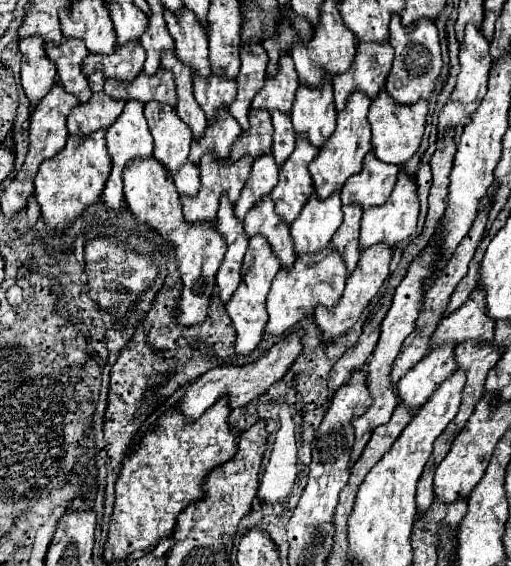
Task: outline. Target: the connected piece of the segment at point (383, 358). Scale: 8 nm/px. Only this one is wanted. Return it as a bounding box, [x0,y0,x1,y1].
[351,237,439,463]

